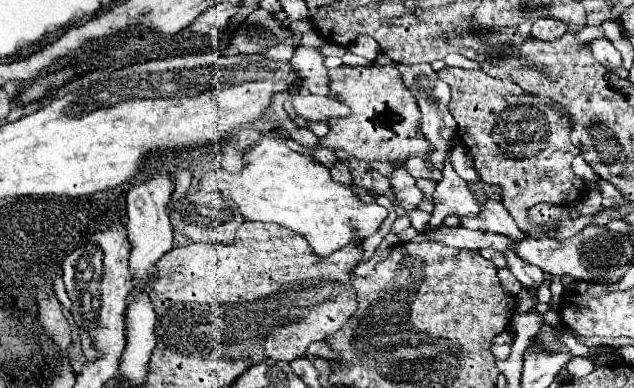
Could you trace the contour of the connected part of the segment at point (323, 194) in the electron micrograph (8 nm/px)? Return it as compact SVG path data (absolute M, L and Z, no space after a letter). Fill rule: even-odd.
M268 133L244 149L242 161L244 169L240 173L222 167L206 169L198 179L200 191L220 191L226 199L236 201L244 221L270 221L304 235L312 251L322 257L348 245L354 235L366 239L388 217L386 207L360 203L356 193L346 185L338 185L324 165L292 151L282 139Z

